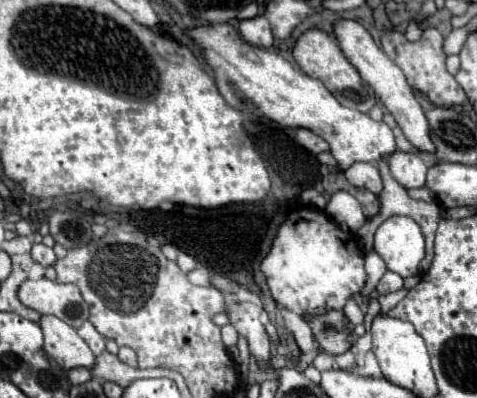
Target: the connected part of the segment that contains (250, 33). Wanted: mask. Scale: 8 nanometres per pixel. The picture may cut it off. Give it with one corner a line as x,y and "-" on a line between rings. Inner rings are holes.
254,16
250,20
242,20
240,22
240,36
260,48
270,48
274,38
270,32
270,24
264,16

